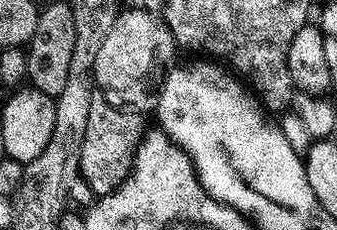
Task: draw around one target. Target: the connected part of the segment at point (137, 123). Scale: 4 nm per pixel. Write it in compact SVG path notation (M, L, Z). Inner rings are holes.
M101 93L94 94L81 145L75 152L76 166L77 163L81 166L81 175L86 185L93 187L94 196L108 195L129 174L134 150L147 129L147 124L136 114L138 112L133 109L112 108Z

